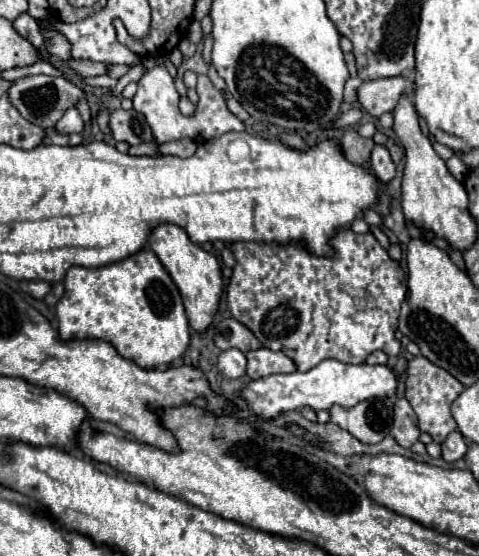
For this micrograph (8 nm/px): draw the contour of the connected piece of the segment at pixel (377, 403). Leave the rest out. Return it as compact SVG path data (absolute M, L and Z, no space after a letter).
M391 398L363 400L349 410L341 406L333 406L329 414L333 424L347 430L359 442L377 444L391 432L393 400Z

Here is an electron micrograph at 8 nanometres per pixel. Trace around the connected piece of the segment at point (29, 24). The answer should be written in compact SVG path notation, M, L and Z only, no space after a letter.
M27 12L21 14L21 16L13 22L13 26L15 26L15 30L17 30L25 40L29 40L37 50L43 50L43 48L45 48L45 38L43 38L43 34L41 34L37 22L35 22Z

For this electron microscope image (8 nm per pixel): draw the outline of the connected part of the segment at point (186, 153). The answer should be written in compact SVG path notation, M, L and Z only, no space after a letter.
M189 138L173 140L173 142L167 142L167 144L159 146L161 154L173 154L173 156L179 156L179 158L189 158L189 156L195 154L195 150L197 150L197 144Z

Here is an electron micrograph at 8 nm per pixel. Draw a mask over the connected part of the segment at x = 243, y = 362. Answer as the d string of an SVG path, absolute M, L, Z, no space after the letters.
M225 350L219 356L219 370L227 376L227 378L241 378L245 374L245 366L247 366L247 358L241 350Z

